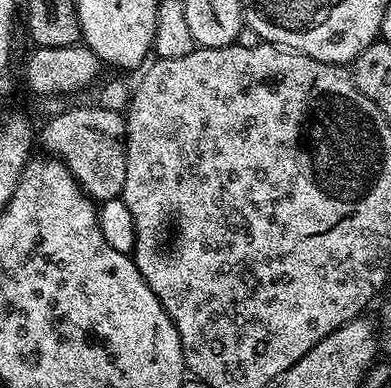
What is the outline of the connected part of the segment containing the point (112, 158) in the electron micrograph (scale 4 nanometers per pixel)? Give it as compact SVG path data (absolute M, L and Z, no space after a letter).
M91 106L85 112L67 112L61 110L44 124L44 129L39 129L38 144L49 148L51 155L61 160L70 170L70 174L84 189L87 196L93 201L103 202L115 200L124 191L126 182L126 154L124 153L124 141L126 139L126 120L121 113L111 112L99 106Z

